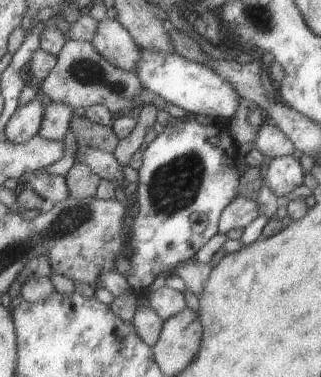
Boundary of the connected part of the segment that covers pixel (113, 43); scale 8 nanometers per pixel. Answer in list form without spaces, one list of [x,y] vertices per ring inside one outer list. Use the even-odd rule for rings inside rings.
[[[106,18],[97,22],[97,28],[90,43],[114,67],[132,72],[136,77],[135,69],[141,49],[122,24]]]

